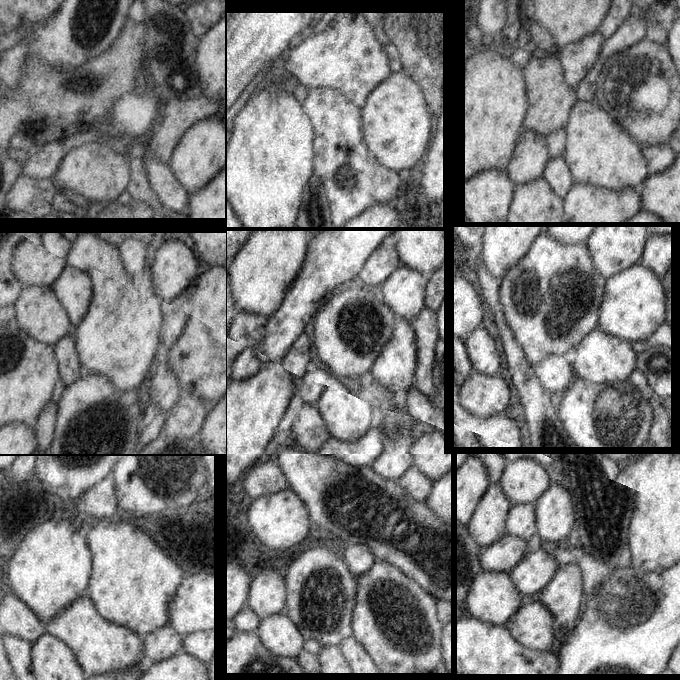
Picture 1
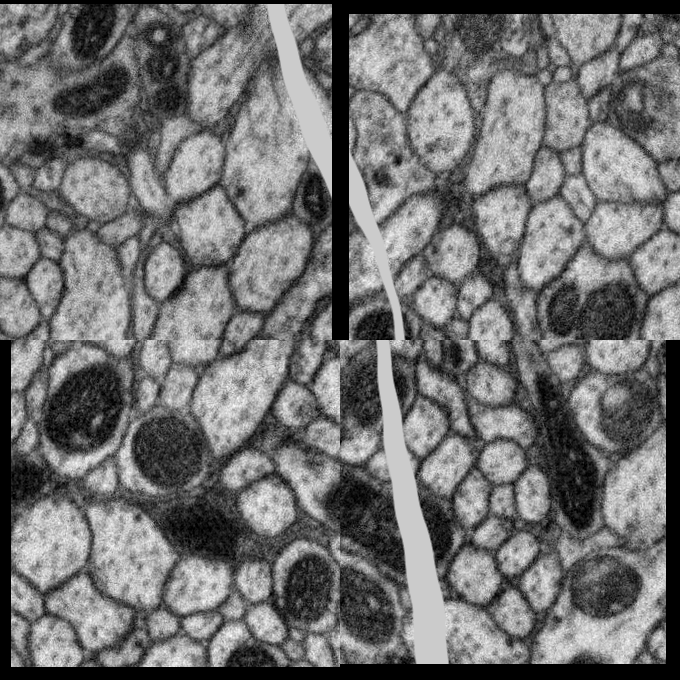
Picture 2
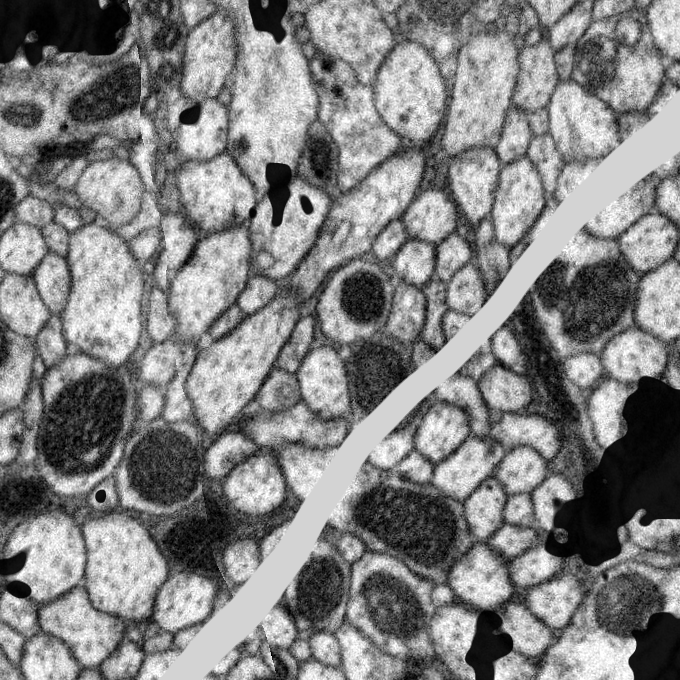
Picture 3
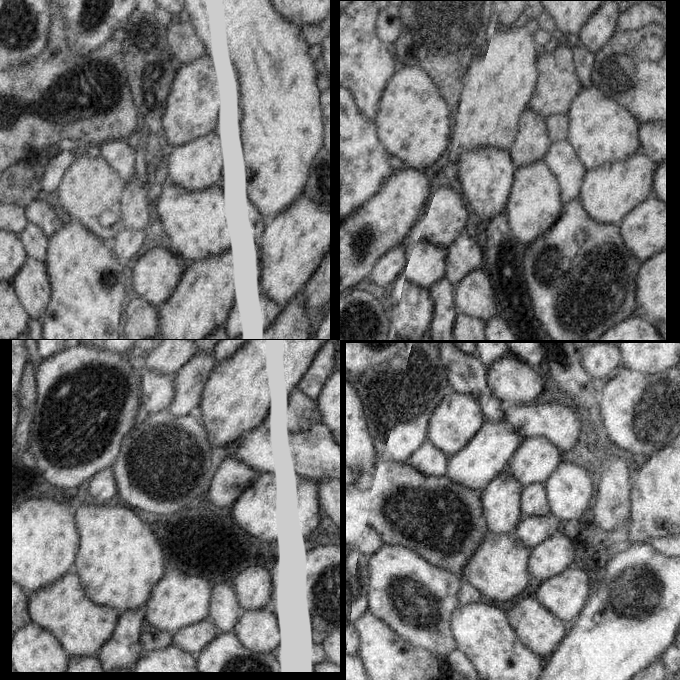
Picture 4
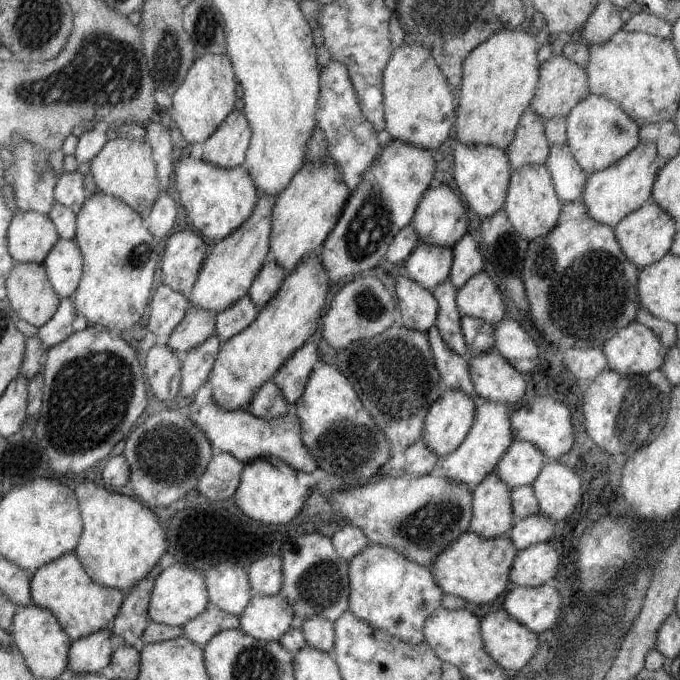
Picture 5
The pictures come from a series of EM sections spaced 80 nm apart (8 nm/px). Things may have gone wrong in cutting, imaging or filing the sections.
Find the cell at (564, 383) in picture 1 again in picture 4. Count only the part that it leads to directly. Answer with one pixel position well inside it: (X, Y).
(598, 360)

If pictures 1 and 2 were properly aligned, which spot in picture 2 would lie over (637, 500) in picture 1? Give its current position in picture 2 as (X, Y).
(611, 486)

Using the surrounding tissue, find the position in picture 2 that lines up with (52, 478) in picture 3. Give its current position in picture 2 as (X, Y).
(53, 455)

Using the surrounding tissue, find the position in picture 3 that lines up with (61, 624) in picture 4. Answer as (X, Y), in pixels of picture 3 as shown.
(68, 629)

